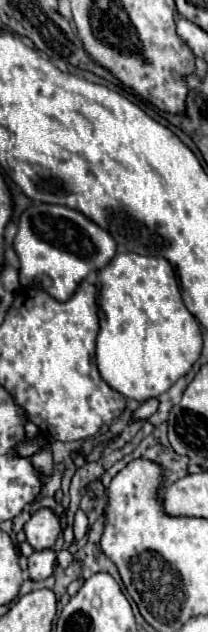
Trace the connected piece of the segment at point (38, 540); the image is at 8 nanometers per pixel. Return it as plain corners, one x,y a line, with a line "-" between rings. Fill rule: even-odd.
42,507
24,525
24,533
26,533
26,541
34,547
34,551
44,551
54,547
58,535
62,533
62,527
54,511

